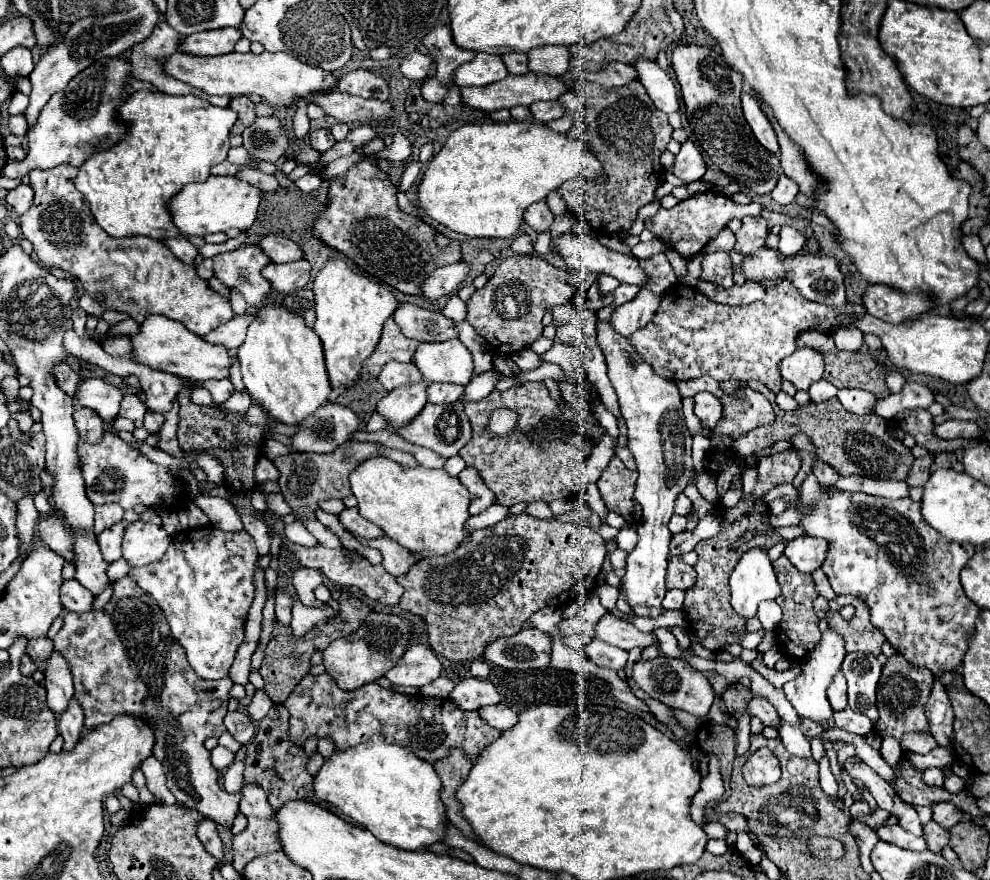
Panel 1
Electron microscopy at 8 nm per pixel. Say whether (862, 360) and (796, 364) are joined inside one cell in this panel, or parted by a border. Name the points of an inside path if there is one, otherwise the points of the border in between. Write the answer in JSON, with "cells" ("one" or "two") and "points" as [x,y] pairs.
{"cells":"two","points":[[797,349],[811,348],[819,350],[819,353],[823,356],[825,362],[823,379]]}

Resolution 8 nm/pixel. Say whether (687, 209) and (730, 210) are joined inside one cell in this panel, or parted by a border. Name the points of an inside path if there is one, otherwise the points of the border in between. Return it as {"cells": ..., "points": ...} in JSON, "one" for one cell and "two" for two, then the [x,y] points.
{"cells":"one","points":[[706,205]]}

